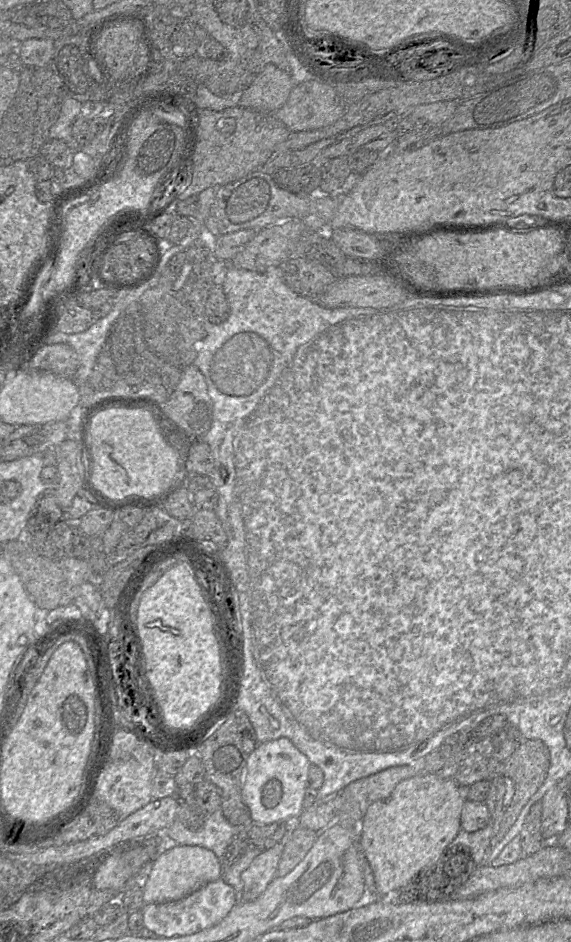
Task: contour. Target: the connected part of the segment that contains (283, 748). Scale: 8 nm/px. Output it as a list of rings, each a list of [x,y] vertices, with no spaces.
[[[286,737],[259,743],[248,755],[241,796],[254,823],[285,822],[286,831],[298,828],[298,817],[303,810],[310,762]]]

